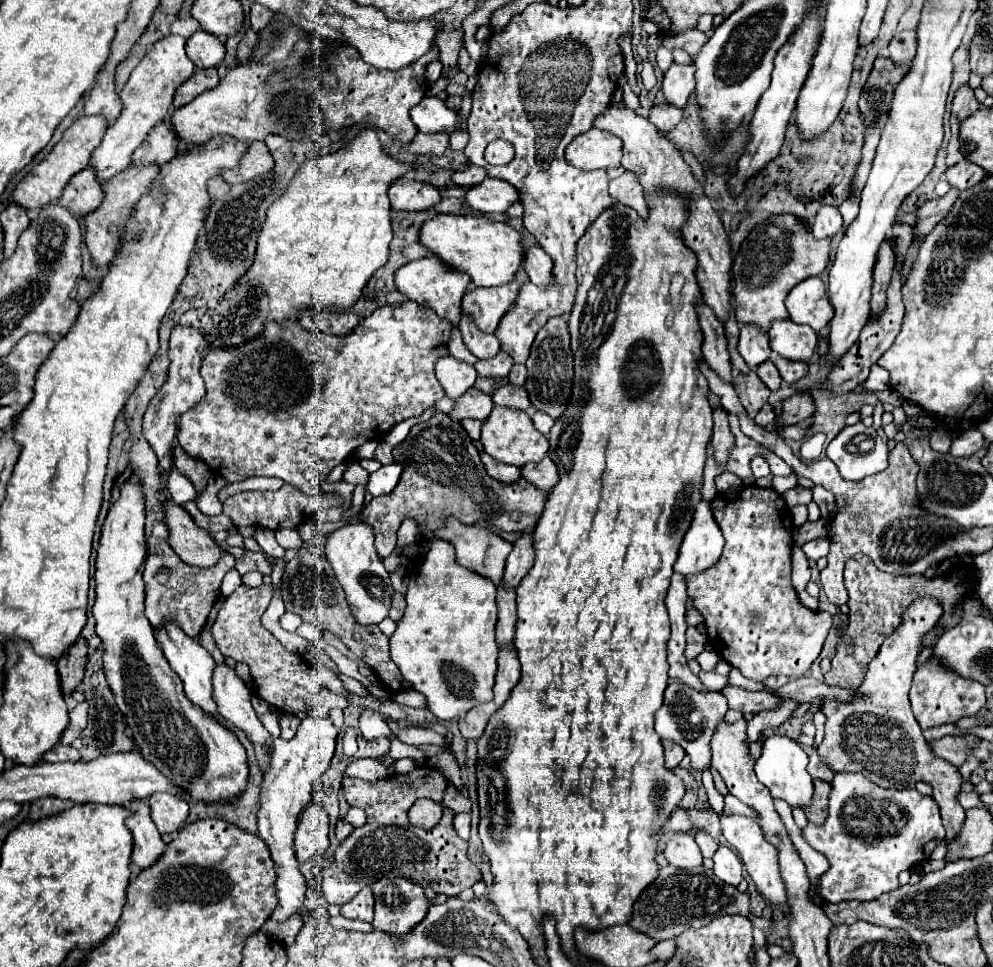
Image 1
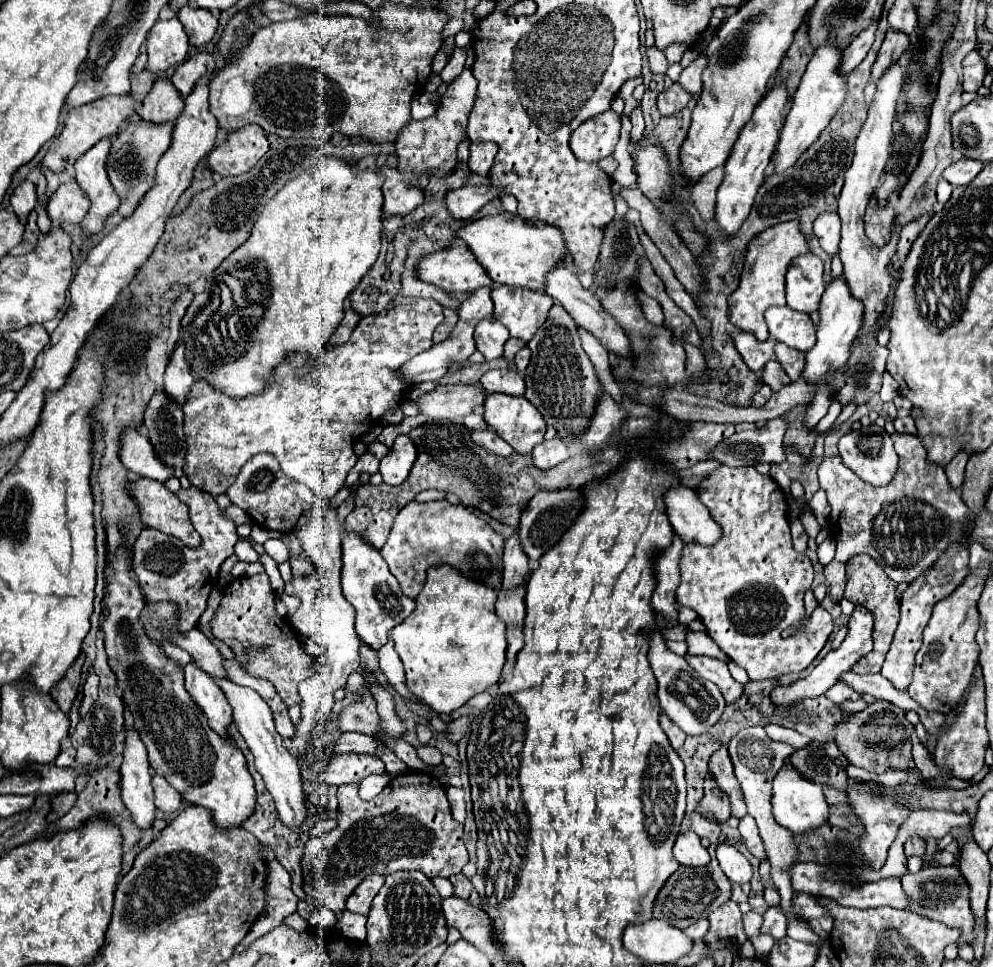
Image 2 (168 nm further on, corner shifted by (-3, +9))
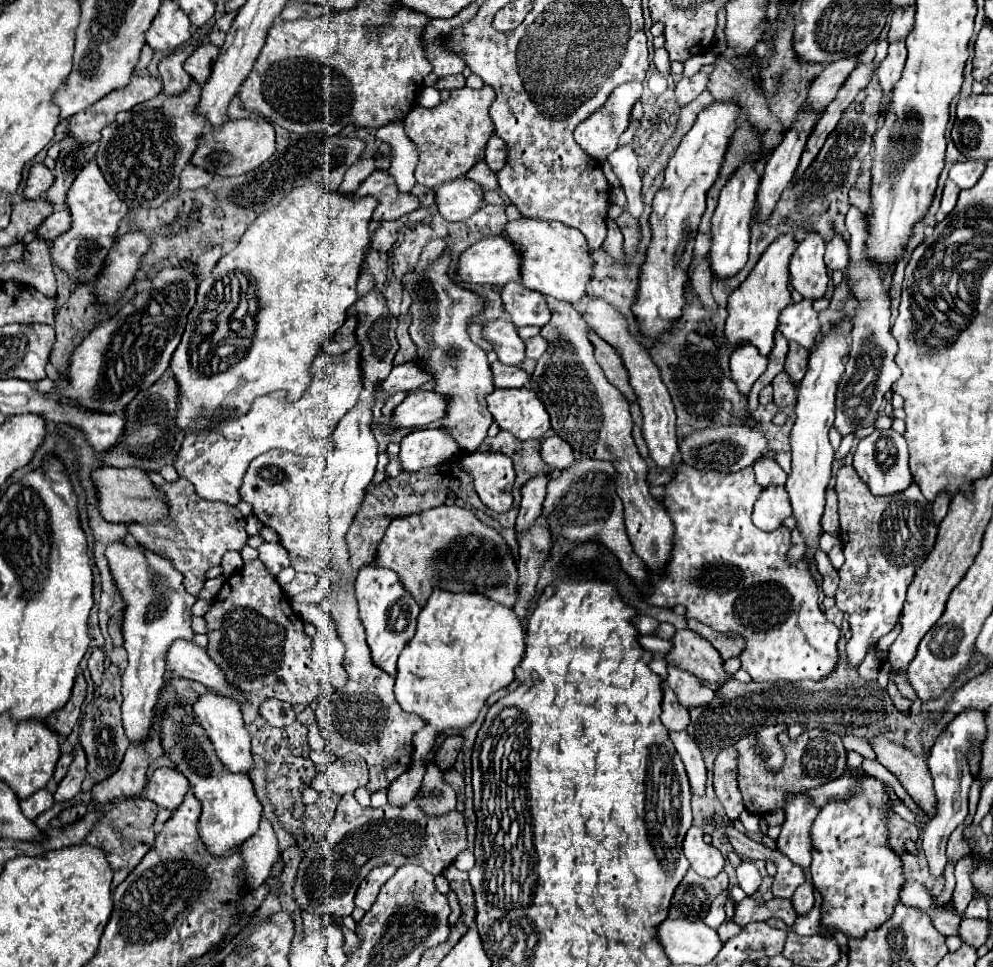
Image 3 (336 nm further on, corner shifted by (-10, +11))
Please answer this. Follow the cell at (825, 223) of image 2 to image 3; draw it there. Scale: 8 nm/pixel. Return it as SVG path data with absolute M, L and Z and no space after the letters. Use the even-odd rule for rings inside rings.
M837 233L833 235L833 239L827 243L827 251L825 251L825 263L829 269L845 269L849 263L849 255L847 255L847 241Z

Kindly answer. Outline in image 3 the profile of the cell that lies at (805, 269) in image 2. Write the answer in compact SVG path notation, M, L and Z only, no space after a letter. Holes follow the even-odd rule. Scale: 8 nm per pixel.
M819 235L805 237L789 263L789 271L793 273L793 289L801 293L805 299L821 299L827 291L827 267L823 261L825 241Z

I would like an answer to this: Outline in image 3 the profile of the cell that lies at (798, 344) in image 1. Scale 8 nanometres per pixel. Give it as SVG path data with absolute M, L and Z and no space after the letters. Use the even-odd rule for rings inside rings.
M803 299L799 303L787 305L779 313L779 331L787 341L795 341L811 349L811 345L815 345L815 337L821 333L821 323L811 307L811 301Z

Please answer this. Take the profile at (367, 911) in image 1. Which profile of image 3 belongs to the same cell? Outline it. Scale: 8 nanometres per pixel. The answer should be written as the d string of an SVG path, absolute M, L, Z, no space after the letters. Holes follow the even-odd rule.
M381 865L381 867L375 867L359 885L357 889L357 895L355 895L355 905L369 911L371 905L375 903L381 887L395 875L395 867L391 865Z

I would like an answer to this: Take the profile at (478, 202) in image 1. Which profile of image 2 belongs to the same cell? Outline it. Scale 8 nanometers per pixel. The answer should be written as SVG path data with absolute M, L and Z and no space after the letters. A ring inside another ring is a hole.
M464 185L458 189L450 189L446 193L446 209L454 219L470 219L476 215L488 201L500 197L494 185Z

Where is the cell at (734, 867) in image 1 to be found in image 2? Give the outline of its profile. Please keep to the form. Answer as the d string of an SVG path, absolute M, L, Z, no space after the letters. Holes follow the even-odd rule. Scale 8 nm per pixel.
M726 843L718 845L716 859L720 863L720 869L726 873L726 877L732 883L742 885L742 883L748 883L752 879L752 865L750 865L750 861L734 845L726 845Z

